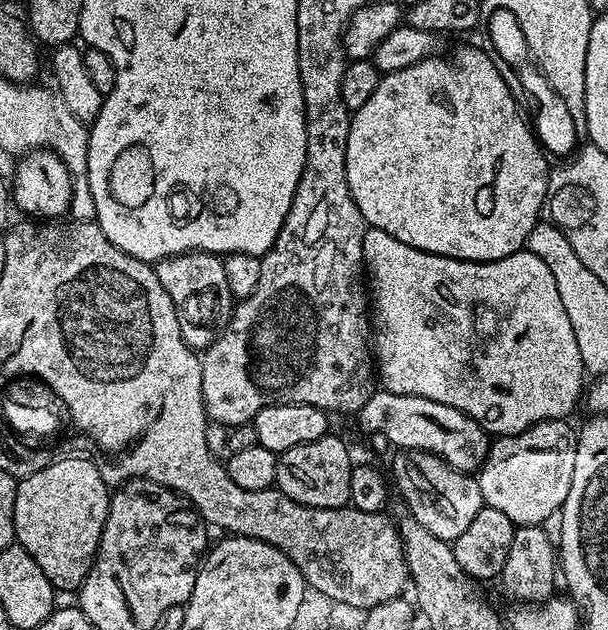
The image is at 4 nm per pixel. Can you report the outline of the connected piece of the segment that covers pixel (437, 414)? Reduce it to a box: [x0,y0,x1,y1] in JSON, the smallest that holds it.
[365,391,489,474]

